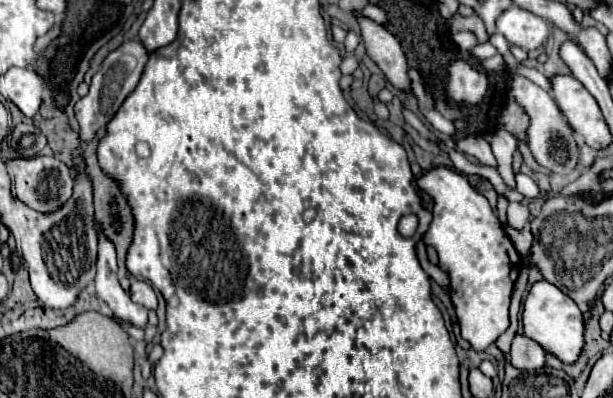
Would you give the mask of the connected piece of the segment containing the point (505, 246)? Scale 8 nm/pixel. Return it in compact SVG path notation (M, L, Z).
M442 166L432 168L416 178L416 186L434 202L430 230L424 240L436 248L438 268L448 274L448 296L454 306L462 338L470 342L472 350L484 352L510 326L510 296L514 280L520 274L522 258L484 194L476 192L462 174Z

